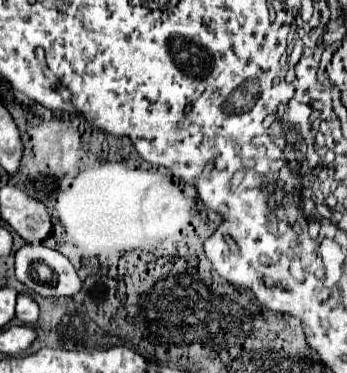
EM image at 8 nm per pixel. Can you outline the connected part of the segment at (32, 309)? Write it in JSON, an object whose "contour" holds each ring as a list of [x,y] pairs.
{"contour":[[[20,293],[18,295],[18,301],[16,301],[16,317],[22,323],[34,323],[38,319],[38,305],[36,305],[36,301],[30,295],[26,295],[26,293]]]}

